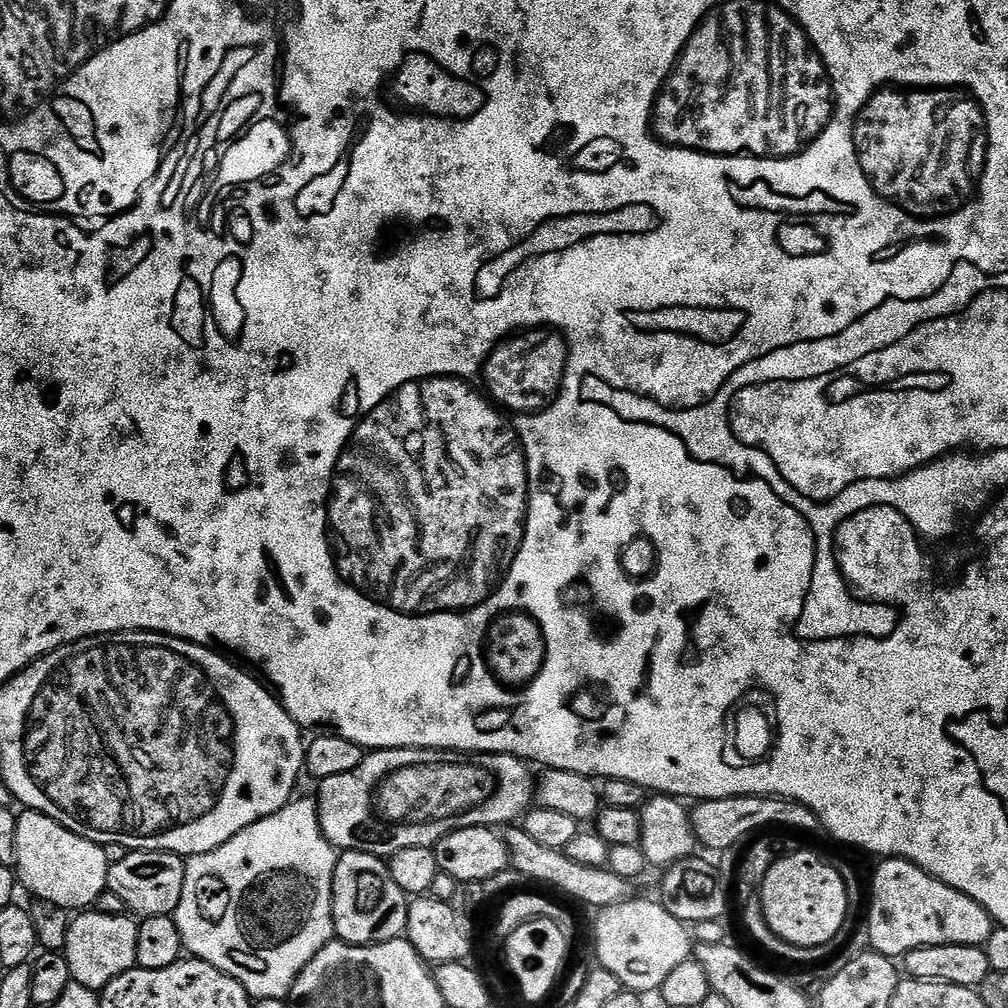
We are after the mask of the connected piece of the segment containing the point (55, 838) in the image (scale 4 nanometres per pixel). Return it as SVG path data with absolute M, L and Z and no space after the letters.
M24 810L16 818L16 862L14 871L19 883L33 892L36 900L45 900L60 908L88 910L93 907L108 886L108 859L101 845L90 842L70 830L66 830L50 817L40 812Z

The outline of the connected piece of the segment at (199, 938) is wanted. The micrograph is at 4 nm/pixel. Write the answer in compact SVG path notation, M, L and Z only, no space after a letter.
M293 799L285 808L246 826L237 836L231 836L226 843L213 852L207 852L201 856L190 856L186 860L186 886L182 890L182 902L178 902L174 913L174 919L178 926L178 934L182 934L182 942L185 949L195 959L210 962L218 970L230 974L248 991L249 996L256 1000L282 1000L292 991L298 974L322 950L322 946L332 943L334 929L332 926L332 883L334 882L334 870L336 869L337 849L324 837L324 831L320 829L320 816L316 812L315 799L299 800Z

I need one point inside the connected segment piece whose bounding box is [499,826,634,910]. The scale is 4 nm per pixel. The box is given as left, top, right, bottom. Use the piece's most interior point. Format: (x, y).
(599, 887)

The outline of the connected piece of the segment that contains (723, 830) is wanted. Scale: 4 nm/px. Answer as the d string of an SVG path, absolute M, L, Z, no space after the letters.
M731 796L702 800L691 809L690 815L697 841L703 847L705 844L716 852L724 852L727 848L734 847L743 836L748 836L759 828L768 828L771 824L781 824L782 827L793 828L796 832L812 832L821 827L814 810L793 800L782 800L774 796Z

